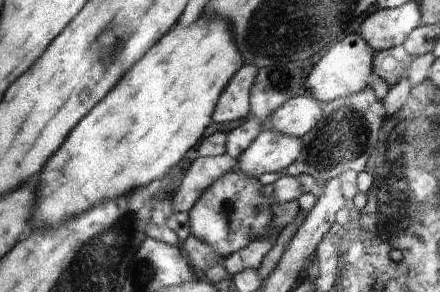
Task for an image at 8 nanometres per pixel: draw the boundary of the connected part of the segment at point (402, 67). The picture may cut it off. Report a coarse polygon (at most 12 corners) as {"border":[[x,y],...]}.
{"border":[[402,45],[376,52],[372,75],[391,88],[415,54]]}

